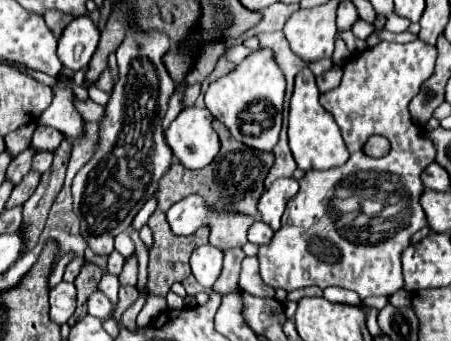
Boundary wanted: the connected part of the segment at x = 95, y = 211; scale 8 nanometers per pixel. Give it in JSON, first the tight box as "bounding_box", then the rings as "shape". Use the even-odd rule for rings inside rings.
{"bounding_box":[73,30,175,254],"shape":[[[129,30],[127,38],[117,48],[117,64],[119,64],[119,80],[111,92],[111,98],[105,106],[105,120],[99,130],[99,148],[95,156],[79,170],[73,180],[73,212],[81,220],[81,234],[89,240],[89,248],[95,254],[111,254],[113,238],[119,232],[125,232],[135,214],[143,208],[143,204],[157,192],[159,180],[171,164],[171,148],[165,142],[161,120],[165,116],[171,94],[175,92],[175,82],[165,68],[165,54],[171,52],[173,44],[167,36],[161,34],[145,34],[137,30]]]}

